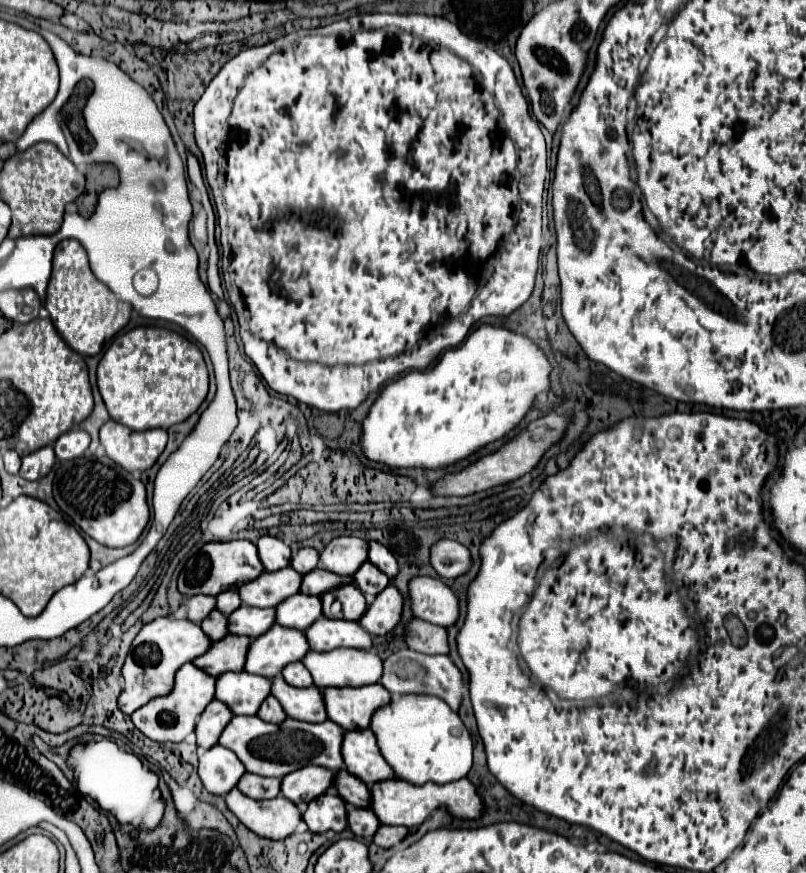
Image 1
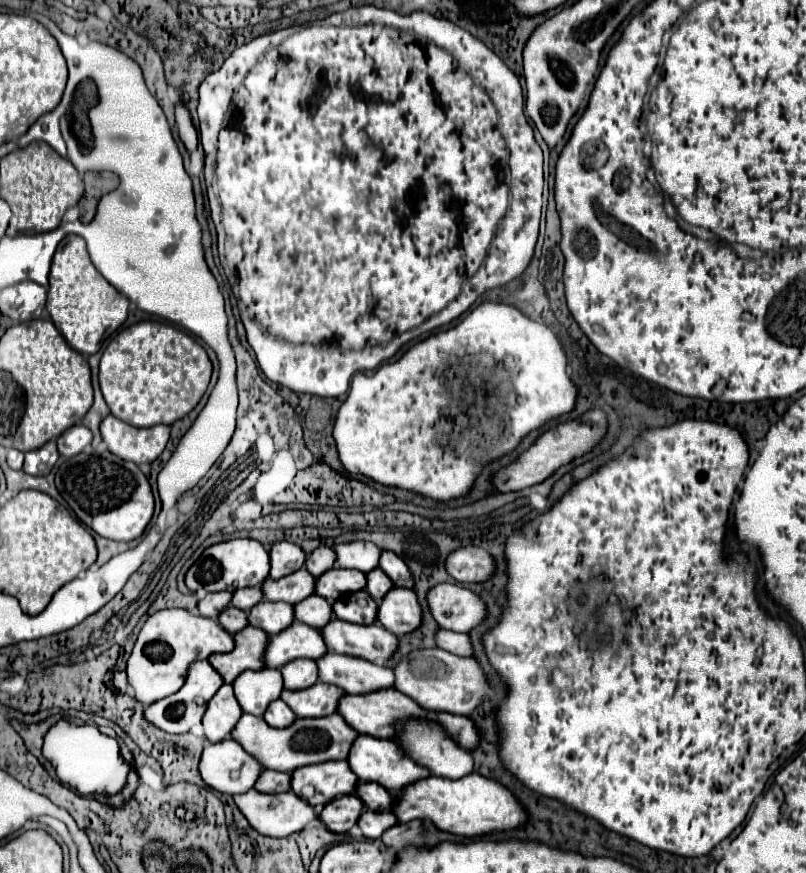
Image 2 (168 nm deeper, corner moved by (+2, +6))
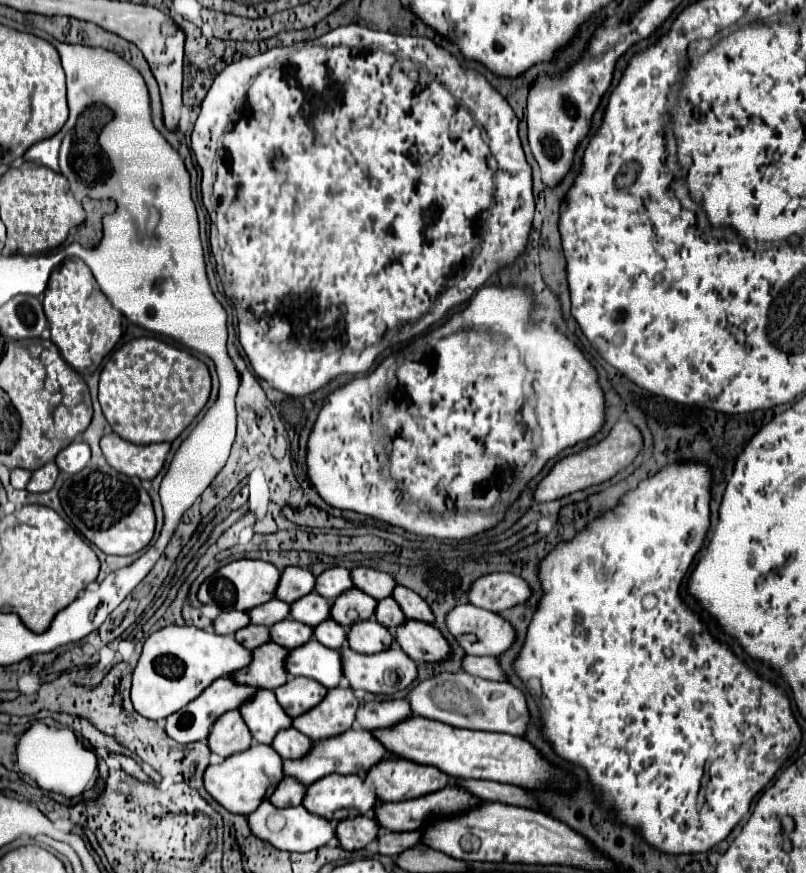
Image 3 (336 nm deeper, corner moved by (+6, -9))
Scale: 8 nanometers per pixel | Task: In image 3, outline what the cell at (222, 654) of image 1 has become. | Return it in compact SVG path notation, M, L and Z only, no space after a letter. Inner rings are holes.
M266 643L254 649L252 663L242 671L236 671L232 677L242 685L252 685L260 689L276 689L288 681L286 675L286 655L288 649L278 643Z

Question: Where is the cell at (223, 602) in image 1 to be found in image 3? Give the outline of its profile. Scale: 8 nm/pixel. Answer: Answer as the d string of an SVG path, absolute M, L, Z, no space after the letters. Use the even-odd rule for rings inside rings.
M272 599L260 607L254 607L250 611L250 619L252 623L256 625L266 625L266 627L272 627L274 623L280 623L284 619L290 617L290 605L288 603L282 603L280 599Z

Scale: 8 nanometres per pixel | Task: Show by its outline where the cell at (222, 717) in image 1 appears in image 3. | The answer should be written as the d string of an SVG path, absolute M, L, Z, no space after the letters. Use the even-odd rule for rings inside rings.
M240 711L224 713L212 727L208 737L208 747L220 757L230 757L234 753L246 751L252 745L252 735L240 715Z

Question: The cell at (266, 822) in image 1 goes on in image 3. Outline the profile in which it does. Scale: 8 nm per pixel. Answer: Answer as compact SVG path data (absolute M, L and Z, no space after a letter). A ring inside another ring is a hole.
M266 801L258 807L258 811L248 815L248 823L250 823L250 829L252 829L254 835L258 835L264 841L270 841L274 847L278 847L282 851L308 853L308 851L324 847L332 837L336 837L336 827L330 821L308 813L306 807L302 807L302 805L300 807L290 807L290 809L278 809L270 801ZM272 815L280 815L278 817L280 823L274 823L276 819L272 819Z

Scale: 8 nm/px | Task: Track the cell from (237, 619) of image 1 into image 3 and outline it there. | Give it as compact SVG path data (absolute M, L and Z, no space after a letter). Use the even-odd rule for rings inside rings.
M286 619L286 621L276 623L270 633L272 633L274 643L286 649L294 649L294 647L302 647L302 643L308 643L312 639L314 627L294 621L294 619Z

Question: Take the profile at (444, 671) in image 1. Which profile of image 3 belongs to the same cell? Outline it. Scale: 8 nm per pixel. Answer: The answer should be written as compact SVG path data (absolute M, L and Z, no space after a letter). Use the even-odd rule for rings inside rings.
M440 673L416 685L410 691L408 701L416 715L430 717L434 721L442 721L454 727L464 727L464 729L478 729L478 731L482 729L482 731L524 737L530 723L528 701L520 689L516 689L512 683L486 681L480 677L472 677L468 673Z

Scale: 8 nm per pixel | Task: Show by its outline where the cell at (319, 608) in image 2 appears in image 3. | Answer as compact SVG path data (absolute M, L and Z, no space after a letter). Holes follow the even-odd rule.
M326 619L318 627L314 627L314 639L332 649L342 649L346 645L346 629L334 619Z

